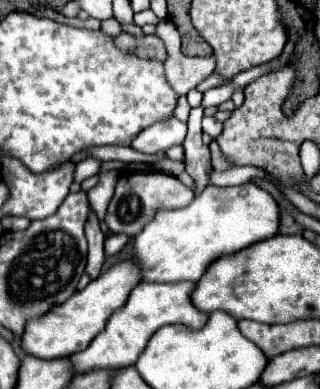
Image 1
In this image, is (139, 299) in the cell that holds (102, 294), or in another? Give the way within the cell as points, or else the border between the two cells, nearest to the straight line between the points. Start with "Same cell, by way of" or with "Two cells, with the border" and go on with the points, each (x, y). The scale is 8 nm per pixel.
Two cells, with the border (87, 347), (105, 329), (110, 318), (119, 309), (122, 309), (122, 306), (125, 306), (131, 291), (142, 282)

